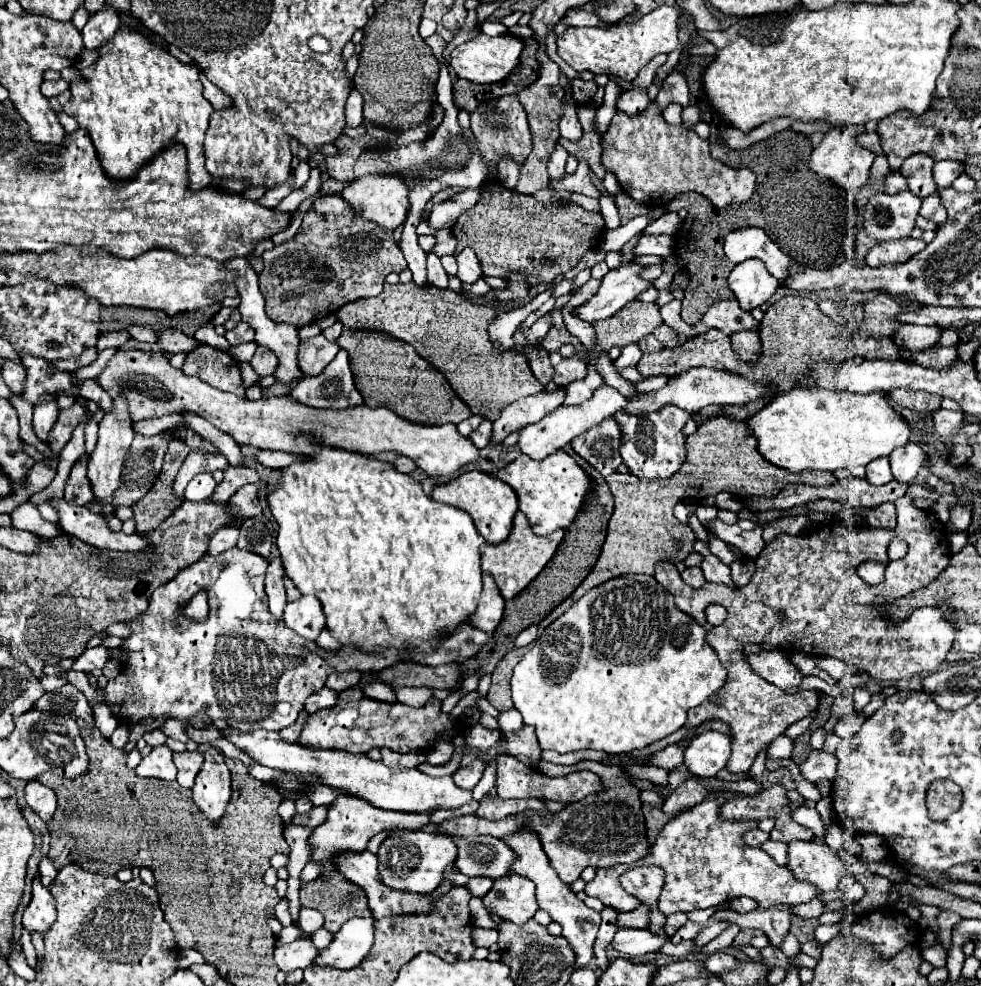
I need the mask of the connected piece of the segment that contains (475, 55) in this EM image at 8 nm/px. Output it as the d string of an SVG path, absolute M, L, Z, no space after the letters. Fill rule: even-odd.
M480 33L476 39L466 41L464 49L454 49L452 51L450 67L454 69L454 73L460 79L466 79L470 83L478 83L478 85L500 83L508 75L512 75L516 71L516 67L520 65L520 53L522 53L522 49L524 49L524 41L518 39L512 33L498 35L498 37L488 37L488 35Z

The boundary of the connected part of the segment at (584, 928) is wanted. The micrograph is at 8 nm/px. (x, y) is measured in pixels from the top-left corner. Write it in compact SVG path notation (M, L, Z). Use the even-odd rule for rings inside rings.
M518 829L516 833L506 835L502 841L506 845L510 845L510 849L514 849L514 855L516 855L514 867L510 867L508 875L516 873L520 877L528 877L530 881L534 881L536 891L538 891L540 909L544 909L552 917L552 921L562 925L562 937L566 937L566 941L572 945L572 949L576 953L576 969L584 967L594 957L592 945L594 945L594 939L596 939L596 933L598 933L598 927L600 927L600 913L586 907L584 901L580 901L572 893L572 889L566 883L560 881L558 873L554 873L546 853L542 851L538 835L532 829Z

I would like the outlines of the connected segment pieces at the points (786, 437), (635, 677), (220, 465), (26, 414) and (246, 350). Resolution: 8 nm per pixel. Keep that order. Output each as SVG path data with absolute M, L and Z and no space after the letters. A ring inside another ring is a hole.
M792 389L790 393L778 395L770 405L758 411L754 417L746 421L750 435L758 441L758 453L772 465L786 469L790 473L802 471L838 471L838 469L854 469L858 465L868 465L870 461L888 455L896 447L906 445L910 435L910 425L890 407L884 393L868 393L858 395L850 391L834 393L828 389Z
M622 575L616 579L610 579L592 591L588 591L580 601L576 601L562 617L558 617L552 625L544 629L544 633L538 637L538 641L532 645L532 649L524 655L524 659L514 667L512 673L512 701L514 709L520 711L524 717L524 725L536 727L536 737L540 749L552 749L556 753L570 753L578 749L596 749L612 755L630 753L636 749L644 749L652 745L658 739L664 739L666 735L678 731L686 723L686 713L692 707L698 707L702 701L706 701L710 695L714 695L726 681L726 669L718 661L718 655L714 649L706 643L706 629L700 627L696 621L690 619L690 615L682 613L674 605L674 597L662 589L662 585L648 575Z
M190 451L190 455L186 457L186 461L182 463L172 493L174 497L184 497L184 489L186 485L198 475L198 473L214 473L214 471L224 471L228 467L228 461L224 455L210 455L210 453L202 453L202 451Z
M10 395L8 401L10 401L10 405L14 405L14 409L18 411L18 417L20 417L20 433L24 435L22 439L24 439L28 445L34 445L34 447L40 449L40 451L48 449L46 443L42 445L36 437L30 437L30 435L32 435L32 409L34 409L34 407L32 407L26 399L22 399L22 397L18 397L18 395Z
M242 343L242 345L236 345L236 347L230 347L230 355L232 355L236 361L244 363L244 361L250 361L250 359L252 359L256 347L258 347L256 343Z

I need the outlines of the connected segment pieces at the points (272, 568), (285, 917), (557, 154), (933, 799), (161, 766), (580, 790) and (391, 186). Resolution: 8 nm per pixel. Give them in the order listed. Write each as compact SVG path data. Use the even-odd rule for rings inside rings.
M272 559L266 571L266 595L270 613L274 617L282 617L282 611L286 607L286 591L284 591L284 567L282 559Z
M286 897L280 899L274 909L276 918L280 921L283 927L287 927L292 924L292 920L288 911L288 899L286 899Z
M556 145L554 153L552 153L552 159L548 161L548 175L552 181L558 181L564 177L564 167L566 167L566 159L568 159L568 153L564 151L562 145Z
M932 781L928 793L928 813L934 821L942 821L962 805L962 793L952 781Z
M166 745L152 749L150 755L144 757L140 761L140 765L136 767L136 775L174 781L176 779L176 767L174 767L174 761L172 761L172 751Z
M498 757L498 773L496 773L496 791L502 799L550 799L550 801L562 801L562 803L576 803L584 799L590 793L598 793L602 789L602 783L598 775L592 771L576 771L568 777L546 777L538 769L522 765L514 757Z
M370 175L370 177L354 179L340 193L340 197L350 205L350 209L356 215L362 215L362 219L374 221L374 225L378 225L384 231L394 231L398 225L404 223L404 219L408 215L408 209L410 209L408 193L410 193L410 187L398 175Z

